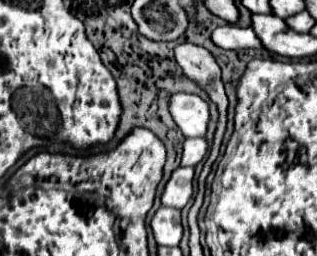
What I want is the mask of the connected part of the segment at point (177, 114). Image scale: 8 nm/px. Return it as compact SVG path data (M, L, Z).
M174 93L170 97L170 115L184 137L204 137L208 125L208 103L190 93Z

